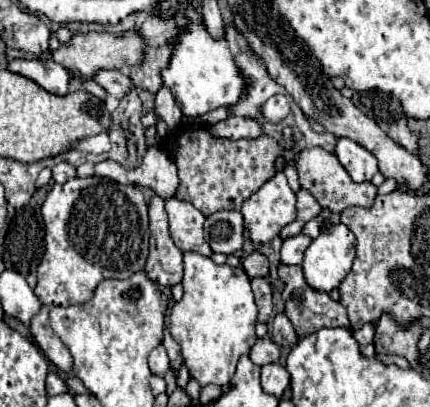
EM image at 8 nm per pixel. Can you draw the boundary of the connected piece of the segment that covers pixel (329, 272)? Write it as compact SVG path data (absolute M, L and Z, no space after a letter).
M345 224L329 226L327 232L321 232L319 238L315 238L311 242L311 246L305 250L305 258L303 258L303 264L301 264L303 276L305 276L307 284L313 290L317 290L317 292L331 292L351 272L353 258L355 258L355 236L351 234L351 230Z

